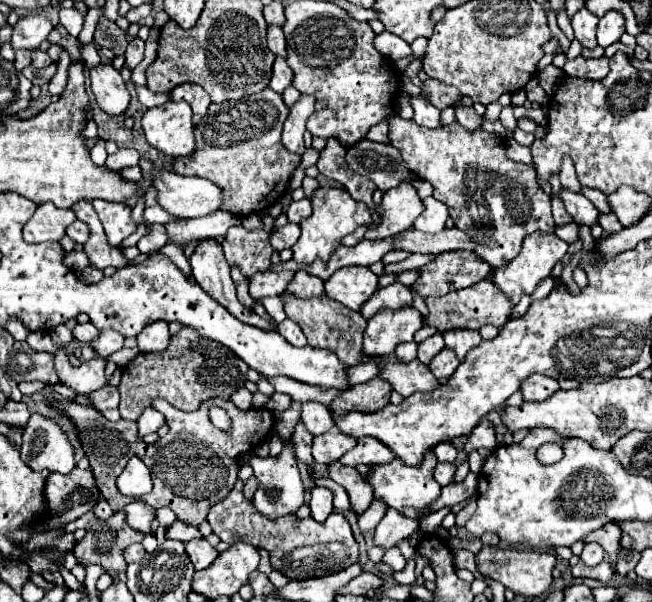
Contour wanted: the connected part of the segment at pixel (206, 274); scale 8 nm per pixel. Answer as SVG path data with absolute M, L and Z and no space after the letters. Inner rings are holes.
M206 238L206 240L198 242L194 254L190 256L190 266L192 266L192 274L194 274L196 282L202 286L202 290L210 292L210 296L214 296L214 300L218 300L232 316L236 316L238 320L242 320L250 326L272 330L272 326L266 320L262 320L256 312L252 314L252 310L244 308L238 302L236 288L234 288L234 282L230 276L230 266L224 260L220 242L216 242L214 238Z

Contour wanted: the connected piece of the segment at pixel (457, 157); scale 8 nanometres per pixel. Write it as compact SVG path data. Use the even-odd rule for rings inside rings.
M398 114L388 116L390 144L396 146L408 170L434 186L434 198L448 206L456 226L476 240L476 254L492 268L504 266L518 256L522 240L534 232L552 234L554 220L550 196L534 180L530 164L514 162L506 156L502 138L486 130L466 132L458 122L444 128L422 128Z

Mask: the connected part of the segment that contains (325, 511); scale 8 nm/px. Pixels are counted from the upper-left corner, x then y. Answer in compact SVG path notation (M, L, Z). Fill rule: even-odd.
M316 486L316 488L312 490L310 510L312 510L312 518L314 518L316 522L324 522L324 520L332 514L332 492L330 492L328 488Z

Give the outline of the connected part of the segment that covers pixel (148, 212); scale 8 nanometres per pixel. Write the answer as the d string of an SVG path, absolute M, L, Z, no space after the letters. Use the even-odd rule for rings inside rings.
M150 206L144 210L144 220L148 224L152 222L160 222L160 224L168 224L168 222L178 222L178 216L172 216L168 212L164 212L162 206Z

